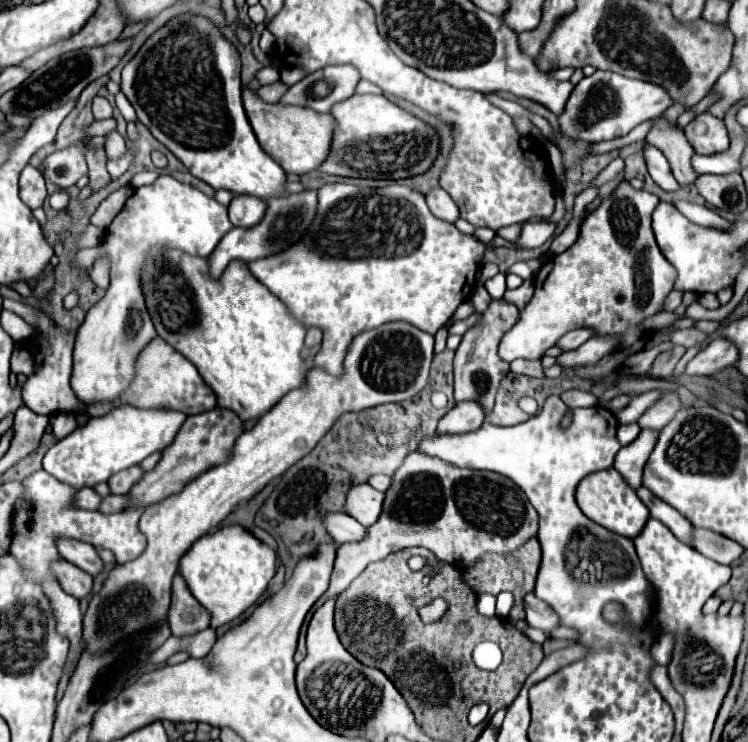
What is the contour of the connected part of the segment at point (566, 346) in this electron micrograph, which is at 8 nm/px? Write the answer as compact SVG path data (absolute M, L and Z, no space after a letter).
M579 328L579 330L573 330L573 332L565 334L565 336L557 342L557 346L563 348L563 350L575 350L575 348L579 348L581 344L585 344L589 338L593 338L595 334L597 334L597 332L591 330L591 328Z

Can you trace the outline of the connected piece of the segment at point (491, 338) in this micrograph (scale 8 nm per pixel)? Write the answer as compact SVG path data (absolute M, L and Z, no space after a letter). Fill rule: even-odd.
M503 298L491 300L489 308L481 314L481 320L465 332L461 344L455 352L455 362L453 362L453 366L455 366L455 402L473 400L485 410L485 414L491 414L497 386L503 380L503 376L509 372L509 364L497 356L497 346L499 346L499 340L503 338L503 334L515 326L517 318L519 318L519 310L515 304L511 304Z

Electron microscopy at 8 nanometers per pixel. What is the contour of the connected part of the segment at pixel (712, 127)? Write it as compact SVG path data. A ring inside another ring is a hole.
M709 112L699 114L691 124L685 126L687 138L697 154L719 154L729 150L729 136L725 122Z

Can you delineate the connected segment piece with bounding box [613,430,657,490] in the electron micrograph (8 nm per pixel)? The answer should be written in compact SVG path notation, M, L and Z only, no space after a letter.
M641 430L641 434L625 448L621 448L615 456L615 468L619 474L627 480L631 488L637 490L637 486L643 484L643 466L657 442L657 432L653 430Z

